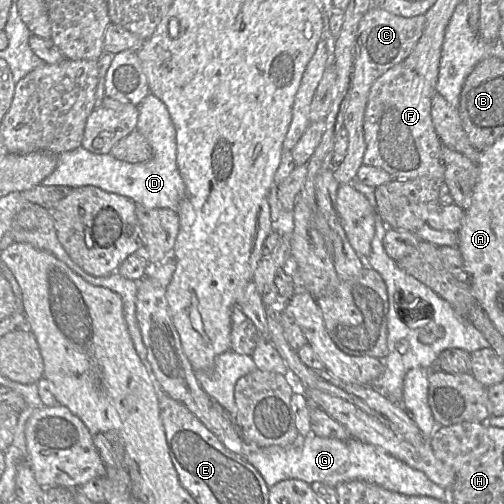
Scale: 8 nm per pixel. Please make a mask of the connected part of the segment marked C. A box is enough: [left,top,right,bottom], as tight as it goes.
[334,4,425,185]

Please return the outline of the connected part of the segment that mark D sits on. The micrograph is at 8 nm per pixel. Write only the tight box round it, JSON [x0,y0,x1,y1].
[42,94,185,211]

